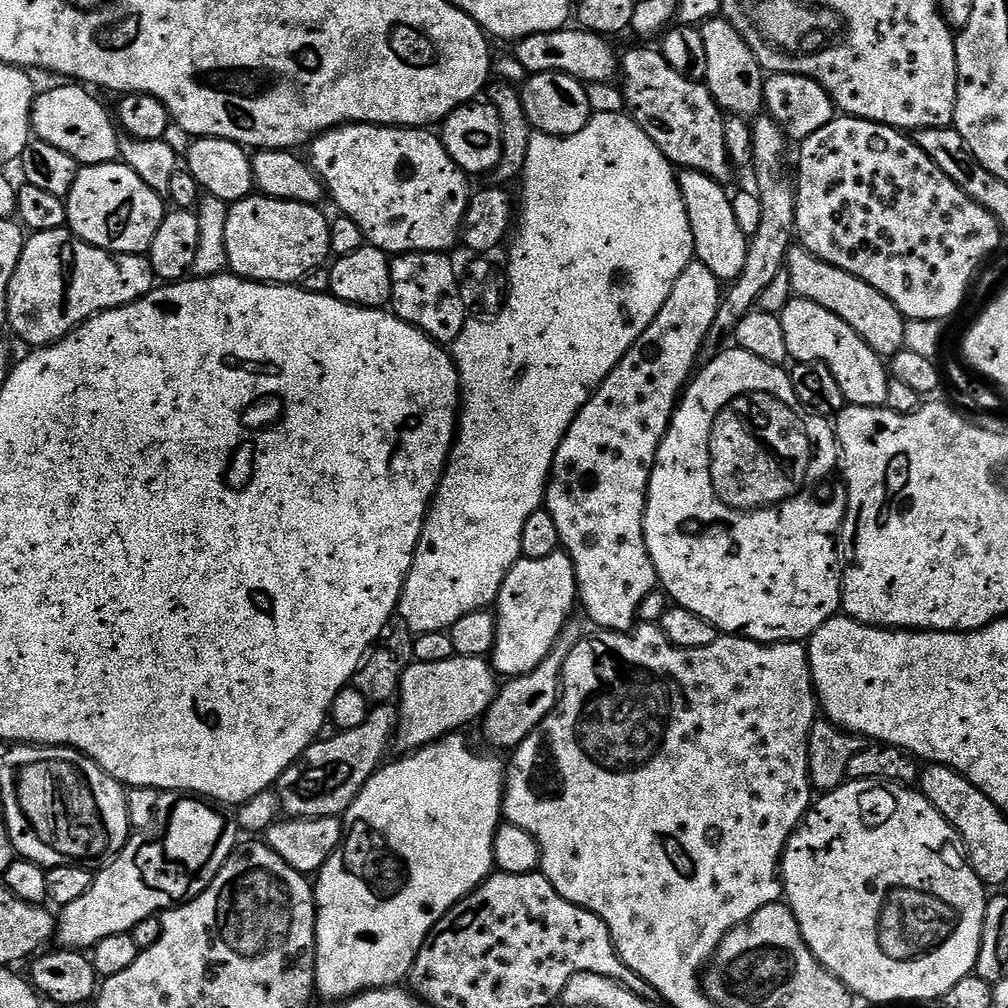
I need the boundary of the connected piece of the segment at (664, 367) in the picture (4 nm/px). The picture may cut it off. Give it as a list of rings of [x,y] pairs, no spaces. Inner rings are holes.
[[[702,263],[688,264],[686,270],[682,270],[682,274],[678,274],[678,282],[674,282],[674,290],[670,290],[670,298],[666,298],[666,302],[662,306],[662,310],[658,310],[654,322],[650,322],[650,326],[646,326],[646,330],[640,335],[638,342],[634,342],[634,346],[630,346],[630,350],[620,359],[618,366],[614,366],[612,373],[596,389],[596,393],[586,402],[586,406],[582,406],[582,410],[574,418],[570,430],[558,446],[558,454],[552,463],[552,473],[548,475],[546,510],[550,514],[550,518],[554,518],[554,526],[558,526],[560,548],[567,552],[574,562],[579,607],[581,609],[584,607],[585,614],[596,623],[597,629],[606,632],[629,631],[637,623],[636,615],[638,614],[638,606],[642,604],[642,598],[646,598],[646,594],[657,591],[658,581],[654,562],[646,550],[646,538],[644,537],[644,511],[648,501],[648,483],[660,444],[664,440],[664,435],[668,432],[668,425],[672,423],[672,413],[675,412],[676,405],[697,367],[706,333],[709,332],[710,326],[714,322],[714,314],[718,314],[721,299],[722,282],[719,278],[710,274],[710,270],[706,270],[706,266]]]

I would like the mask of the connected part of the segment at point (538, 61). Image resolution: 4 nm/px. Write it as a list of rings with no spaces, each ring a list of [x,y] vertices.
[[[565,26],[559,32],[534,34],[519,41],[515,45],[516,60],[525,68],[525,73],[561,72],[585,85],[593,86],[592,84],[604,84],[611,76],[613,79],[617,75],[618,52],[608,44],[611,43],[597,32],[585,32],[572,26]]]

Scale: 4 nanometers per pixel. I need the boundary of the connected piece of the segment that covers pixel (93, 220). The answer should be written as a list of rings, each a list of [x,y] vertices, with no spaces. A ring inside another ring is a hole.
[[[123,162],[81,167],[66,197],[66,203],[67,227],[79,240],[107,252],[121,252],[131,256],[147,253],[166,215],[166,204],[162,196],[146,186],[142,178]]]

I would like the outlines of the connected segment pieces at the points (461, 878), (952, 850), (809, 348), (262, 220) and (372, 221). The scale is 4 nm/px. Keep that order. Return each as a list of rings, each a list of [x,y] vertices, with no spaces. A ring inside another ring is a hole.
[[[460,734],[444,736],[440,740],[437,740],[436,743],[426,745],[425,748],[417,748],[415,752],[401,755],[399,757],[401,760],[396,760],[393,764],[385,763],[383,766],[377,768],[376,773],[365,782],[360,793],[354,798],[354,802],[348,807],[348,811],[344,813],[342,823],[346,829],[346,835],[341,839],[340,846],[337,848],[336,853],[320,867],[320,871],[314,880],[314,891],[316,893],[316,992],[319,993],[319,995],[324,995],[326,999],[343,1002],[353,996],[360,995],[361,992],[371,992],[373,988],[390,988],[399,985],[401,982],[407,981],[412,967],[414,966],[414,962],[418,958],[418,950],[422,950],[422,946],[426,942],[426,938],[430,934],[432,927],[435,926],[436,923],[440,921],[457,902],[459,902],[459,900],[465,900],[478,885],[484,883],[489,876],[493,875],[494,865],[496,863],[496,859],[494,858],[494,834],[500,829],[502,823],[506,764],[503,759],[500,761],[496,756],[487,756],[484,752],[475,752],[462,737],[463,735]]]
[[[848,780],[842,787],[834,789],[832,792],[825,792],[809,807],[808,813],[805,814],[796,831],[793,832],[788,840],[787,846],[784,848],[784,854],[778,869],[778,875],[782,881],[782,896],[789,908],[791,908],[794,918],[798,922],[798,926],[802,930],[802,938],[806,942],[806,946],[818,958],[818,962],[828,972],[835,974],[839,980],[847,986],[848,991],[860,996],[864,1000],[873,1000],[876,1004],[896,1004],[899,1000],[936,1000],[939,1001],[954,986],[958,986],[958,982],[962,982],[962,978],[973,975],[978,962],[978,954],[980,953],[980,939],[982,938],[982,930],[984,929],[984,915],[986,914],[986,906],[989,897],[984,896],[986,885],[980,881],[978,874],[974,874],[974,870],[968,864],[967,855],[962,851],[960,837],[956,835],[955,830],[948,825],[946,818],[938,811],[932,803],[928,801],[915,787],[905,786],[902,784],[892,784],[888,780]]]
[[[792,298],[784,309],[779,309],[778,315],[782,322],[782,334],[786,334],[786,350],[793,361],[825,364],[838,381],[845,401],[853,408],[882,408],[887,405],[890,372],[885,361],[874,349],[866,346],[866,342],[862,342],[862,338],[858,338],[858,334],[854,334],[842,318],[838,318],[838,314],[830,314],[830,310],[822,310],[822,306],[809,300]]]
[[[253,194],[247,196],[244,200],[231,205],[226,218],[226,258],[228,259],[228,268],[231,275],[240,276],[243,280],[255,280],[262,284],[282,284],[285,286],[295,285],[306,274],[306,270],[314,270],[325,263],[324,259],[329,259],[332,247],[330,246],[330,230],[328,229],[329,217],[324,217],[320,213],[321,209],[315,204],[299,204],[289,200],[271,200],[263,194]]]
[[[345,124],[338,128],[331,128],[329,132],[323,132],[311,141],[312,156],[310,155],[310,167],[324,183],[327,195],[332,196],[334,203],[340,207],[339,211],[345,216],[349,216],[362,230],[365,241],[371,247],[381,248],[383,252],[389,254],[399,254],[401,252],[442,252],[451,253],[452,247],[457,247],[460,239],[460,229],[464,227],[464,215],[468,209],[470,199],[470,187],[468,188],[469,177],[450,158],[450,154],[444,149],[444,141],[435,131],[423,128],[401,128],[399,126],[381,126],[378,124]]]

